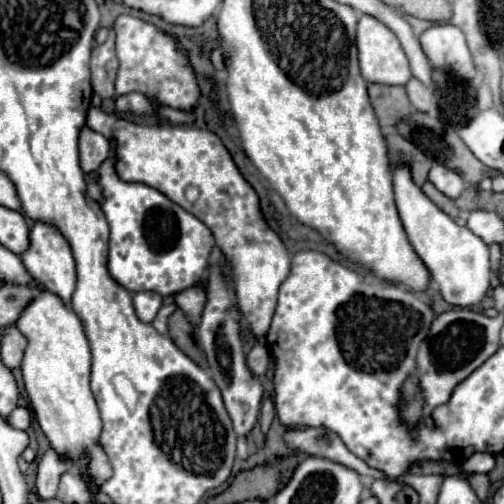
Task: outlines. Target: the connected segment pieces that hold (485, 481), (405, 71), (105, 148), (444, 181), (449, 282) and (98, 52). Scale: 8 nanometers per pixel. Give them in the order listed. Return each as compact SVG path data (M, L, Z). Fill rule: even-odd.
M477 473L477 475L469 477L469 481L471 481L471 487L473 487L475 493L489 493L491 481L489 481L489 477L485 473Z
M361 15L357 27L357 49L359 49L359 69L367 83L383 83L383 85L405 85L411 79L411 69L407 55L401 49L395 33L377 21L375 17Z
M87 125L81 129L81 133L79 133L79 159L81 169L85 173L97 171L101 167L101 163L109 157L109 151L111 151L109 141L101 133L89 129Z
M435 163L435 165L431 167L431 171L429 171L429 181L431 181L441 193L445 193L445 195L451 197L451 199L457 199L457 197L463 193L463 189L465 189L463 177L461 177L457 171L453 171L453 169L449 169L449 167L441 165L441 163Z
M397 167L393 173L393 189L395 203L413 245L413 251L419 255L423 265L429 269L431 279L439 285L441 297L455 307L471 307L479 305L487 291L491 289L491 269L489 269L489 247L473 235L467 227L457 225L449 215L445 215L411 179L407 167Z
M109 31L109 39L103 45L95 45L91 53L91 85L99 97L115 95L115 75L117 75L117 57L115 57L115 33Z

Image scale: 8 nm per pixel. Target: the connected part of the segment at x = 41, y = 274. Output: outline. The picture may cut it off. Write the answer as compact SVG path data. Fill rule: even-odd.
M37 221L29 233L29 247L27 251L21 253L21 261L27 269L27 273L39 281L41 285L45 285L47 291L59 295L67 305L71 303L71 295L75 289L75 259L71 253L69 243L65 241L65 237L61 235L61 231L55 225Z

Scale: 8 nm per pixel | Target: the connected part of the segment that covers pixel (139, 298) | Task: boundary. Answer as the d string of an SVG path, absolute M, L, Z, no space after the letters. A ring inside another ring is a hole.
M141 291L141 293L133 295L133 305L135 305L137 317L143 323L151 323L163 305L163 297L153 291Z

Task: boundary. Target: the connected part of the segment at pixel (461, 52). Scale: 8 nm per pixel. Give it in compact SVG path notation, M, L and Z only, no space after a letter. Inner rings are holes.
M431 25L419 37L419 41L435 69L453 69L463 79L471 79L475 75L475 65L467 47L465 33L457 25Z

